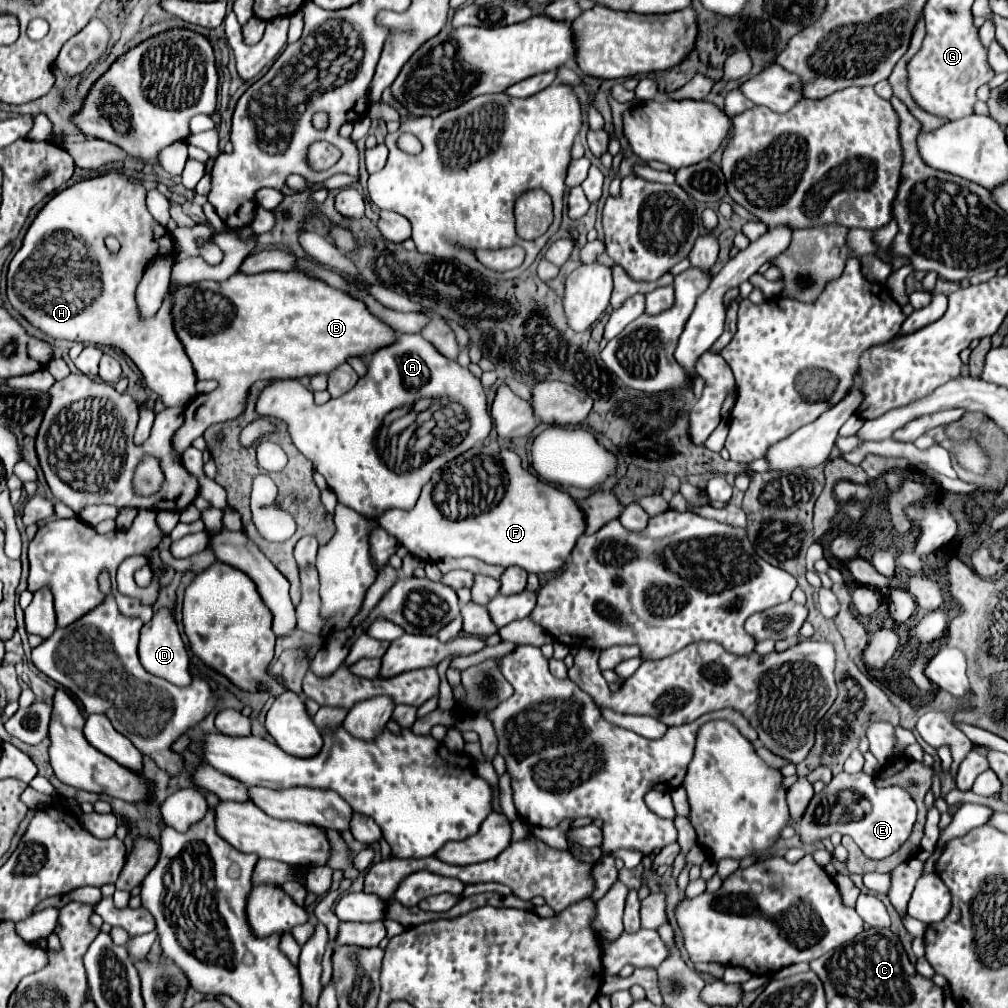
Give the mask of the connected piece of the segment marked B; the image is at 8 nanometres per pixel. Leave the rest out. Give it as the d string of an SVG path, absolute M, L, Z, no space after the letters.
M235 272L223 282L197 282L177 286L171 294L173 328L189 360L195 366L197 380L217 380L219 386L213 394L197 396L185 410L185 424L173 436L175 452L183 452L191 442L215 422L237 418L247 400L247 392L257 380L271 378L301 378L313 374L329 374L351 356L365 356L395 340L395 330L377 320L361 298L343 294L321 280L307 278L301 272L261 272L243 274Z

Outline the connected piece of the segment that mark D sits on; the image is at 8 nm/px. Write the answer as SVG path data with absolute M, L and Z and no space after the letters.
M161 608L159 612L155 612L151 622L141 628L139 660L141 660L143 668L147 672L151 672L153 676L159 676L175 686L189 686L191 684L193 674L191 674L191 664L189 664L189 652L181 640L181 634L179 634L179 628L177 628L177 622L175 622L171 610Z

